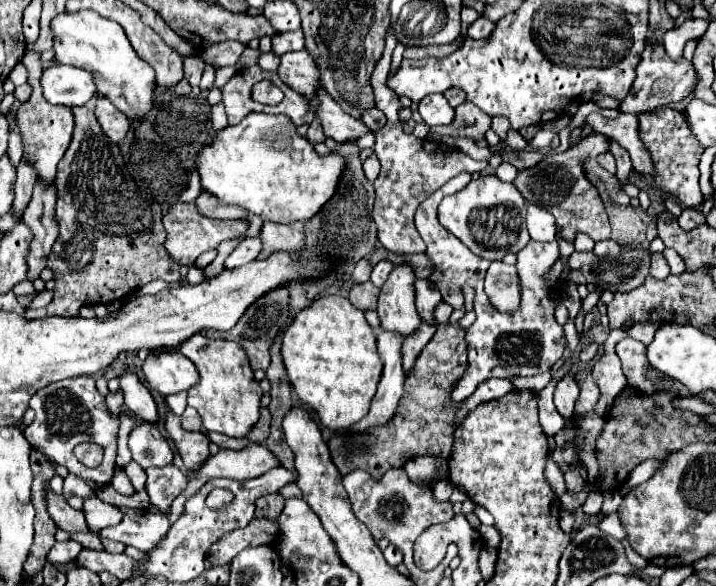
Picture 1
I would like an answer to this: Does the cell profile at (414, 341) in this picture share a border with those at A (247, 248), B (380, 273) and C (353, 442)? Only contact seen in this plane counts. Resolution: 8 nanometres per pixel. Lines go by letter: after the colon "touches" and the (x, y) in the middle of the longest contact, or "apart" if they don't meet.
A: apart
B: apart
C: touches (422, 349)

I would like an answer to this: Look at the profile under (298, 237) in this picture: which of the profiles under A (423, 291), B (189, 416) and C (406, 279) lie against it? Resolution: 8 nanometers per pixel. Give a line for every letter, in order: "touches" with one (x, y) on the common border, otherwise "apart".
A: apart
B: apart
C: apart

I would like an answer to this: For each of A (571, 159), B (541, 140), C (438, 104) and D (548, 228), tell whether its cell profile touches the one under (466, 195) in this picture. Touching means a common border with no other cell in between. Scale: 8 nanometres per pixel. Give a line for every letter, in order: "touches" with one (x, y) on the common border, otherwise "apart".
A: touches (520, 192)
B: apart
C: apart
D: touches (525, 221)

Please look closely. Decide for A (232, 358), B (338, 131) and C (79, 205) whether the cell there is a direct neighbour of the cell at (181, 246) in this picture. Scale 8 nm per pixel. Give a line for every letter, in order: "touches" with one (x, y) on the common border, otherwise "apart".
A: apart
B: apart
C: touches (164, 241)

